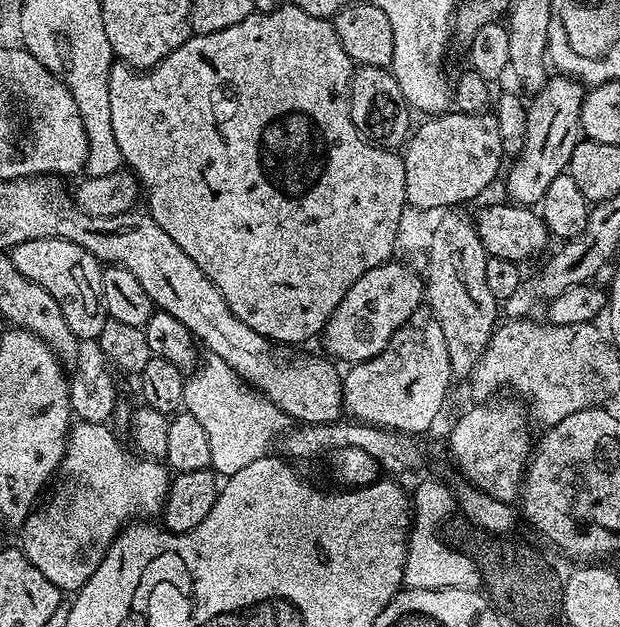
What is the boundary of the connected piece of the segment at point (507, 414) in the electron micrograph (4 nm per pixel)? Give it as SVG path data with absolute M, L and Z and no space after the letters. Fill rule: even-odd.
M500 397L492 398L490 401L484 402L482 405L471 405L467 412L456 421L451 427L451 455L455 458L455 463L459 466L459 471L463 474L462 478L466 482L472 483L477 489L481 489L485 493L489 493L491 497L497 497L497 501L502 503L514 504L517 496L520 494L523 485L523 474L527 472L527 464L533 454L533 439L531 441L531 431L527 428L529 424L529 411L526 406L518 398L510 397L511 399L499 399Z

